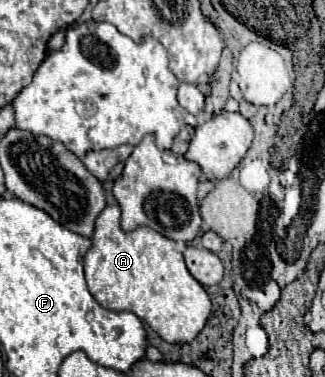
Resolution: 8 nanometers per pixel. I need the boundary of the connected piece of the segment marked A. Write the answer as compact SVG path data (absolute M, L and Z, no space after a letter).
M117 204L107 206L95 222L95 232L91 236L91 248L85 256L85 278L87 278L89 292L103 308L113 310L113 312L133 312L169 344L191 342L203 330L211 314L211 300L205 288L185 268L183 254L175 248L175 242L147 226L139 226L133 232L123 232L119 228L119 206Z

